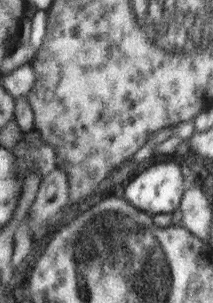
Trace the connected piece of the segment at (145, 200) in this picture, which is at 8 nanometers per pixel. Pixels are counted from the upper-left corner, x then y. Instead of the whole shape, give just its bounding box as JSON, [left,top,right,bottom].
[123,163,183,213]

